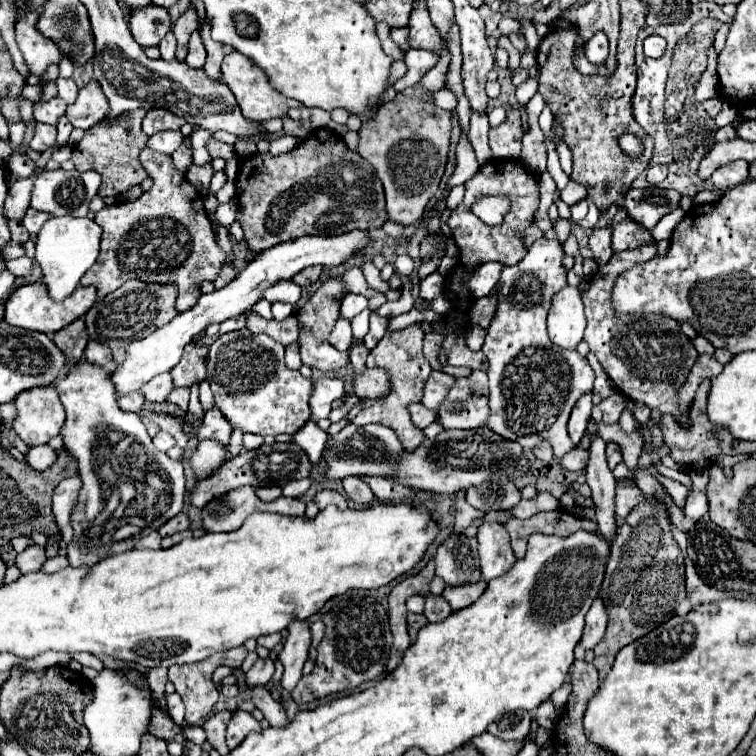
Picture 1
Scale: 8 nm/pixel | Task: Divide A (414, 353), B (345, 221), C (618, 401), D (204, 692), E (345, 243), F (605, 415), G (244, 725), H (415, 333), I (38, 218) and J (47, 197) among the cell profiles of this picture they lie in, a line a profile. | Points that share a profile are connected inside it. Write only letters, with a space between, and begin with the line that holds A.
A H
B
C F
D
E
G
I
J

